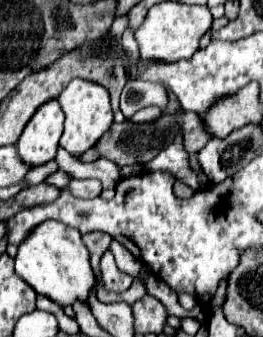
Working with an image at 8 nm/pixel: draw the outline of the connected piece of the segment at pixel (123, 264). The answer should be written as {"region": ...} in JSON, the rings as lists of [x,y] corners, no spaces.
{"region":[[[111,240],[111,252],[115,256],[115,262],[117,262],[117,268],[129,276],[137,276],[139,270],[143,268],[143,264],[129,252],[129,250],[123,250],[123,246],[117,242],[117,240]]]}

